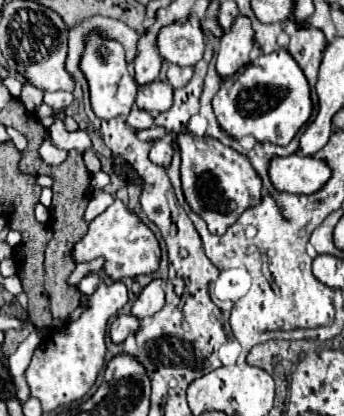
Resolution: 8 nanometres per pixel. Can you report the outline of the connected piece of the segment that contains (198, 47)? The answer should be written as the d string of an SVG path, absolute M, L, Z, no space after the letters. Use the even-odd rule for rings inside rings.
M198 20L168 24L158 32L158 52L178 66L194 66L204 54L204 36Z

